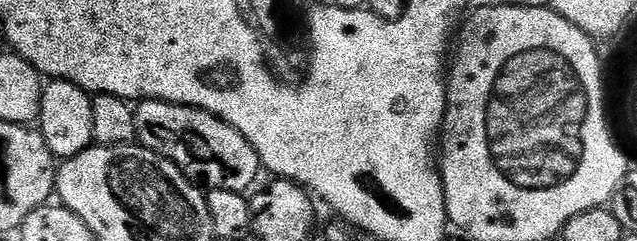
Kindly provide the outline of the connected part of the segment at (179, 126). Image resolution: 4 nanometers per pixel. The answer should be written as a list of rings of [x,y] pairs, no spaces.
[[[141,101],[135,107],[136,136],[139,145],[170,160],[193,184],[205,191],[225,190],[244,194],[262,174],[258,152],[229,124],[196,106],[179,106],[173,102]]]

